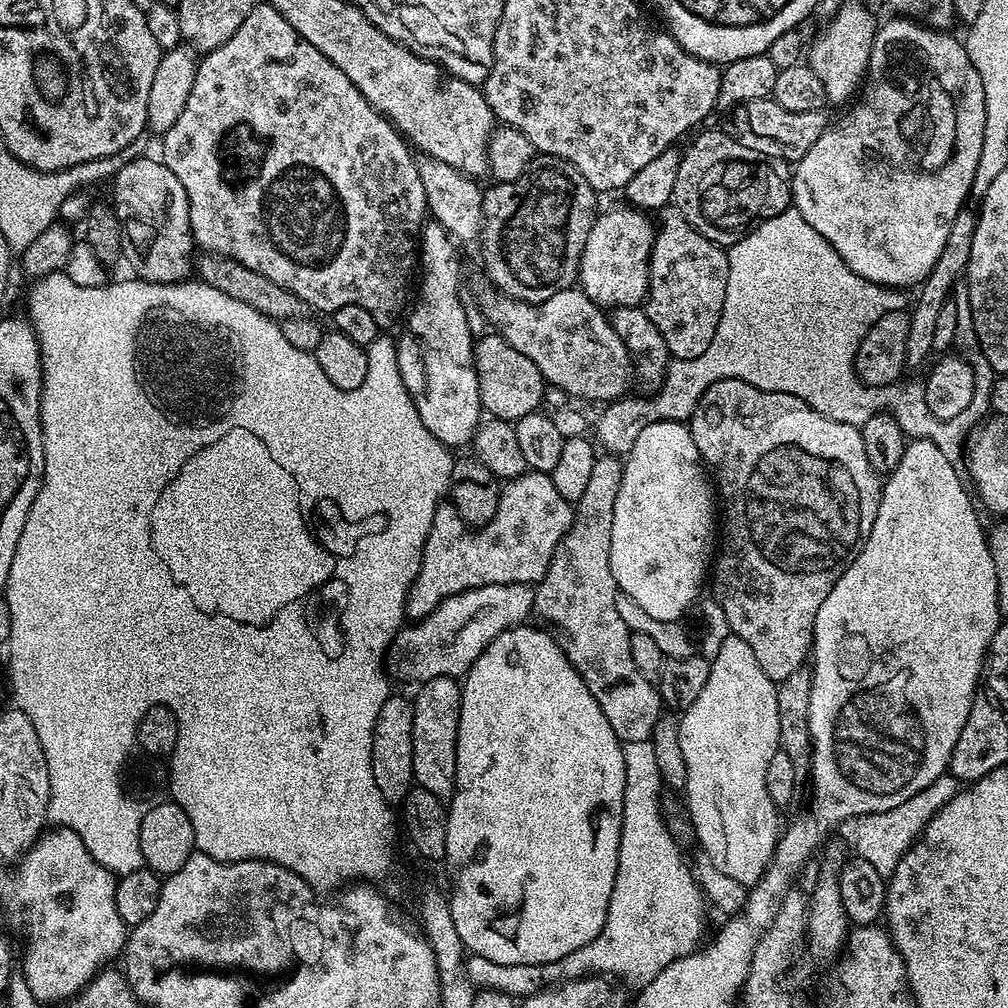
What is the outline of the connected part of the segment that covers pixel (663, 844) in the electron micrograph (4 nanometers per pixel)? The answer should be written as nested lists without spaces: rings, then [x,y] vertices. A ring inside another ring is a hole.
[[[651,740],[623,742],[623,745],[626,790],[622,802],[622,838],[618,846],[618,874],[614,882],[614,890],[610,894],[606,922],[598,938],[582,946],[582,950],[574,954],[566,954],[566,958],[558,962],[531,965],[530,972],[536,986],[543,985],[540,984],[543,980],[548,983],[545,985],[552,986],[557,982],[579,980],[581,976],[599,974],[605,978],[615,978],[617,981],[628,980],[632,990],[639,990],[645,988],[654,978],[658,978],[658,974],[662,974],[662,970],[666,970],[670,962],[695,952],[701,943],[700,935],[704,932],[706,901],[689,861],[680,853],[683,852],[681,845],[677,844],[668,827],[664,825],[663,816],[660,815],[658,797],[662,792],[662,783],[657,758],[654,755],[654,746]]]

